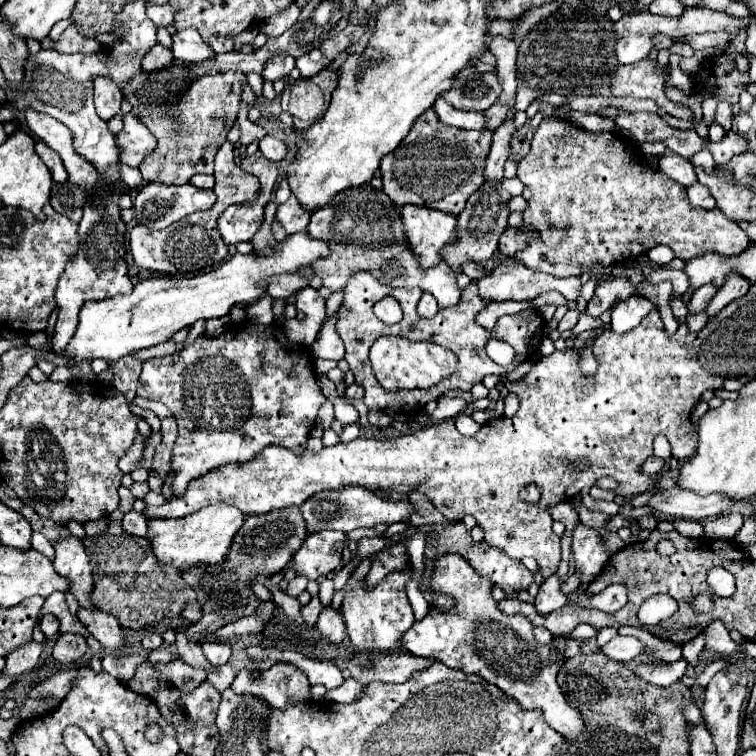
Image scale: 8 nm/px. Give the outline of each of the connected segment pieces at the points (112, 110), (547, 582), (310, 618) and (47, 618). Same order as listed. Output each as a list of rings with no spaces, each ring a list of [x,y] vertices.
[[[96,78],[94,82],[94,104],[98,116],[104,121],[110,120],[120,112],[122,92],[112,78]]]
[[[552,574],[548,578],[544,578],[544,582],[540,584],[540,590],[538,590],[538,596],[536,596],[536,610],[540,614],[548,614],[556,608],[562,608],[568,604],[568,596],[560,590],[560,578],[558,574]]]
[[[312,596],[312,600],[310,600],[306,606],[302,606],[300,614],[302,614],[302,618],[304,618],[304,622],[306,622],[308,626],[314,626],[314,624],[316,624],[316,618],[318,618],[318,614],[320,614],[320,610],[322,610],[320,598],[318,598],[318,596]]]
[[[44,614],[44,616],[40,618],[40,630],[44,632],[44,636],[46,636],[48,640],[54,638],[54,636],[58,634],[58,628],[60,628],[60,622],[58,622],[56,616],[52,616],[52,614]]]

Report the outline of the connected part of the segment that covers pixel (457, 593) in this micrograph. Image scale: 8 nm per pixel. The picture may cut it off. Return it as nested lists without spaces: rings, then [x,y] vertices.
[[[444,554],[442,558],[436,558],[430,576],[430,590],[452,596],[454,606],[446,612],[432,606],[428,614],[422,620],[416,620],[400,638],[402,648],[406,648],[412,656],[432,656],[446,666],[464,670],[466,674],[478,674],[528,710],[540,708],[544,712],[544,720],[570,742],[576,742],[584,734],[586,726],[582,714],[568,706],[556,682],[556,674],[564,664],[564,636],[554,640],[556,658],[552,660],[550,646],[536,642],[530,620],[522,614],[504,614],[492,598],[492,582],[478,574],[460,554]]]

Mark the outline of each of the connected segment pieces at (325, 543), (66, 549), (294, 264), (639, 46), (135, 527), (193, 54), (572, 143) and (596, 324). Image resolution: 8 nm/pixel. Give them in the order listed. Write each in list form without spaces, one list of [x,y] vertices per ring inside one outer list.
[[[322,530],[308,534],[302,550],[294,554],[290,568],[294,568],[298,576],[306,576],[308,580],[316,580],[322,574],[334,572],[342,562],[342,554],[334,550],[336,542],[344,542],[344,532]]]
[[[76,536],[60,538],[54,544],[54,552],[54,568],[60,576],[72,580],[70,592],[74,594],[74,598],[82,608],[94,608],[94,604],[88,600],[88,594],[92,590],[92,568],[82,540]]]
[[[298,232],[288,236],[282,244],[274,246],[272,256],[250,254],[234,254],[230,260],[222,262],[220,268],[204,272],[194,278],[174,278],[174,276],[154,276],[148,280],[140,280],[132,294],[118,294],[106,300],[84,302],[78,318],[78,326],[62,356],[72,360],[70,366],[76,366],[84,360],[92,362],[102,358],[108,362],[108,370],[104,376],[112,376],[112,366],[120,358],[156,346],[178,330],[194,324],[200,318],[222,318],[236,304],[250,304],[258,296],[264,294],[264,286],[268,276],[274,274],[292,274],[300,266],[310,266],[316,258],[328,256],[328,244],[322,240],[312,240],[306,232]]]
[[[628,34],[618,40],[616,44],[616,58],[620,64],[634,64],[650,54],[652,46],[652,34],[638,36],[638,34]]]
[[[134,510],[128,512],[128,514],[124,514],[124,518],[122,518],[122,530],[128,532],[128,534],[134,534],[134,536],[148,538],[148,526],[144,522],[144,516]]]
[[[184,28],[172,34],[172,54],[184,62],[200,62],[208,60],[214,52],[202,42],[200,34],[192,28]]]
[[[544,118],[534,134],[530,154],[518,164],[518,178],[532,190],[532,198],[524,210],[524,224],[534,226],[540,234],[540,240],[520,252],[520,260],[552,276],[580,276],[584,268],[594,268],[596,264],[622,264],[658,244],[668,244],[682,260],[708,252],[736,256],[748,248],[748,236],[734,220],[718,208],[694,208],[682,184],[668,178],[662,170],[650,168],[638,144],[614,132],[588,132],[566,122],[556,122],[556,118]]]
[[[584,311],[580,315],[580,325],[576,325],[572,329],[572,332],[576,335],[579,335],[584,331],[601,328],[603,326],[604,326],[604,323],[599,318],[597,319],[592,318]]]

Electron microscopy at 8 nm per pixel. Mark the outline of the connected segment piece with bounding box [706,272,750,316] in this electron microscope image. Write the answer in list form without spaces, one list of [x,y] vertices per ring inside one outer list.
[[[734,272],[728,274],[728,278],[724,280],[724,286],[718,288],[716,296],[710,300],[710,304],[708,304],[708,308],[706,308],[708,316],[720,312],[720,310],[722,310],[726,304],[730,304],[732,300],[742,298],[742,296],[748,292],[748,288],[750,288],[750,282],[744,280],[740,274],[734,274]]]

